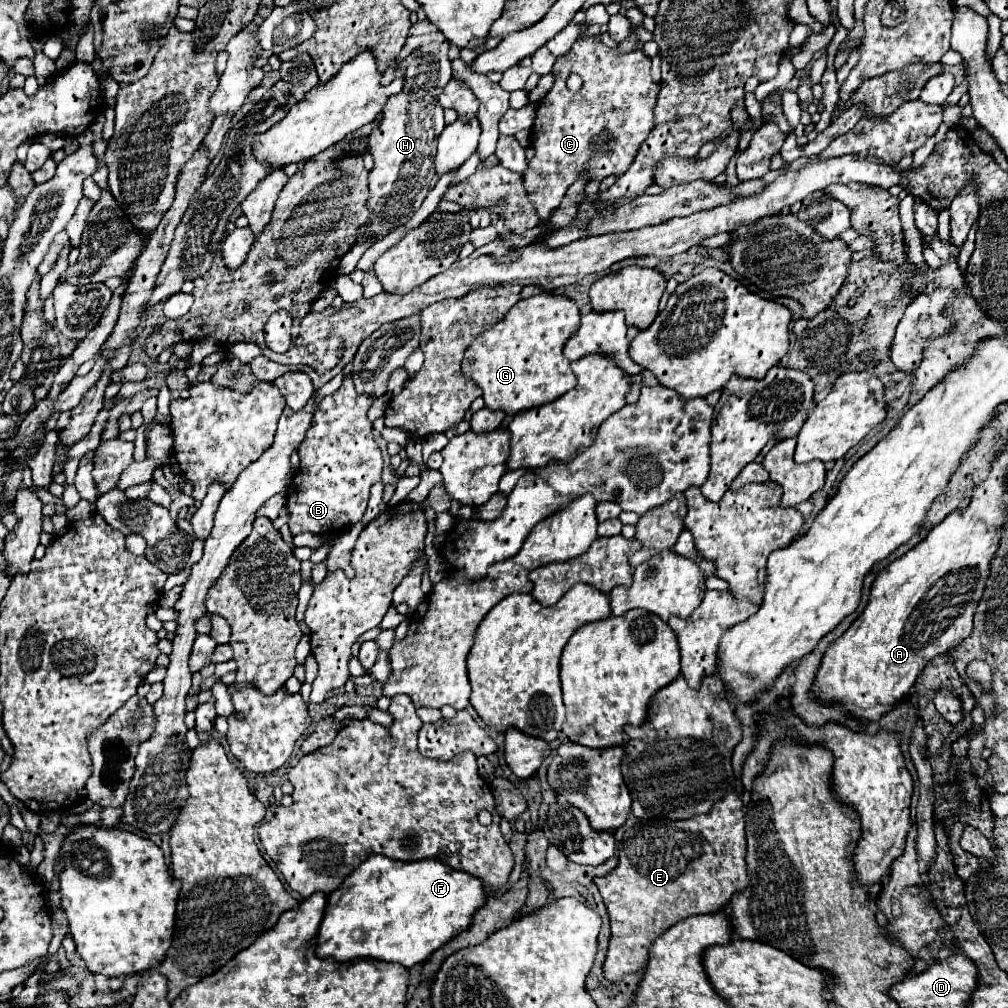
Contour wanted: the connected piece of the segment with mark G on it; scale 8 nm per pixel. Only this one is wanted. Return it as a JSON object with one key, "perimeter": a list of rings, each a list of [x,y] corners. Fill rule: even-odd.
{"perimeter":[[[544,291],[540,295],[520,299],[518,305],[514,305],[514,309],[500,323],[482,333],[482,337],[478,337],[474,345],[470,345],[462,361],[462,373],[484,391],[482,397],[486,401],[486,407],[492,411],[500,409],[508,415],[516,415],[520,411],[546,405],[576,387],[576,377],[562,349],[564,343],[578,331],[578,327],[580,327],[580,311],[576,303],[564,295],[552,295]]]}

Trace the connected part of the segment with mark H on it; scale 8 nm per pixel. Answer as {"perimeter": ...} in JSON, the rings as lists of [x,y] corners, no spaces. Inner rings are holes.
{"perimeter":[[[416,21],[410,27],[408,39],[400,55],[392,61],[382,77],[382,85],[392,83],[396,65],[414,55],[404,73],[404,87],[396,97],[390,97],[382,109],[382,123],[370,137],[370,153],[374,155],[374,169],[370,171],[370,217],[380,219],[380,239],[392,229],[410,221],[416,209],[428,195],[434,177],[436,139],[444,131],[444,109],[438,105],[438,95],[450,81],[450,43],[430,21]]]}

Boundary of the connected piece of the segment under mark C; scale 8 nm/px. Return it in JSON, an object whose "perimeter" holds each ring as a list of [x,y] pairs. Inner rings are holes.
{"perimeter":[[[598,35],[578,39],[566,57],[558,57],[554,75],[554,87],[536,109],[532,127],[536,155],[524,173],[524,187],[540,221],[550,219],[582,171],[590,171],[596,181],[626,173],[634,153],[638,153],[654,127],[654,107],[660,93],[658,83],[650,75],[650,59],[642,49],[620,53],[606,47]],[[570,73],[580,75],[580,91],[566,87]]]}

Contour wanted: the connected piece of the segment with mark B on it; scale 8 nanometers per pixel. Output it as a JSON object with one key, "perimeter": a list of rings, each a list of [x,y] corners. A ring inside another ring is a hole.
{"perimeter":[[[350,375],[342,387],[324,397],[314,413],[312,427],[306,433],[298,453],[300,471],[288,487],[288,527],[292,535],[308,531],[314,535],[334,535],[358,523],[366,511],[370,487],[382,477],[382,453],[372,437],[372,423],[366,413],[372,397],[356,393]]]}

